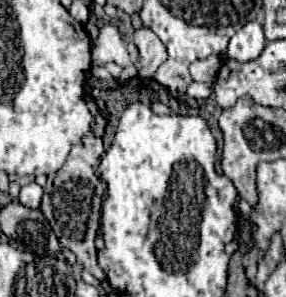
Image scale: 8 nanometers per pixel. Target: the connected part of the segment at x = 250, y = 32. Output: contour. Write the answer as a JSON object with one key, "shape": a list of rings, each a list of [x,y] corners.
{"shape":[[[252,20],[248,24],[244,24],[232,38],[228,44],[228,58],[234,58],[238,62],[248,62],[258,58],[258,54],[264,50],[266,46],[266,36],[262,26]]]}

